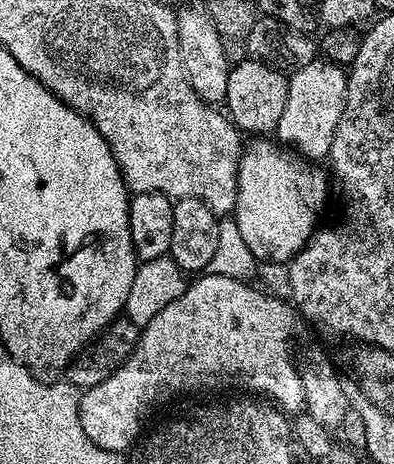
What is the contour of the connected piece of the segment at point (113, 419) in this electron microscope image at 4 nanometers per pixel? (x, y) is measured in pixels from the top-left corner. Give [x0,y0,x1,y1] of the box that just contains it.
[76,274,305,448]

